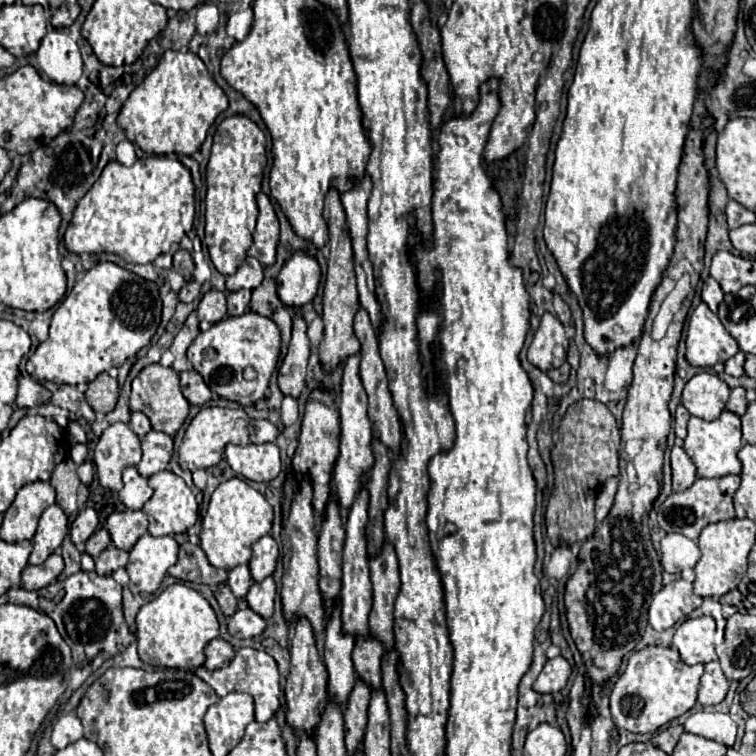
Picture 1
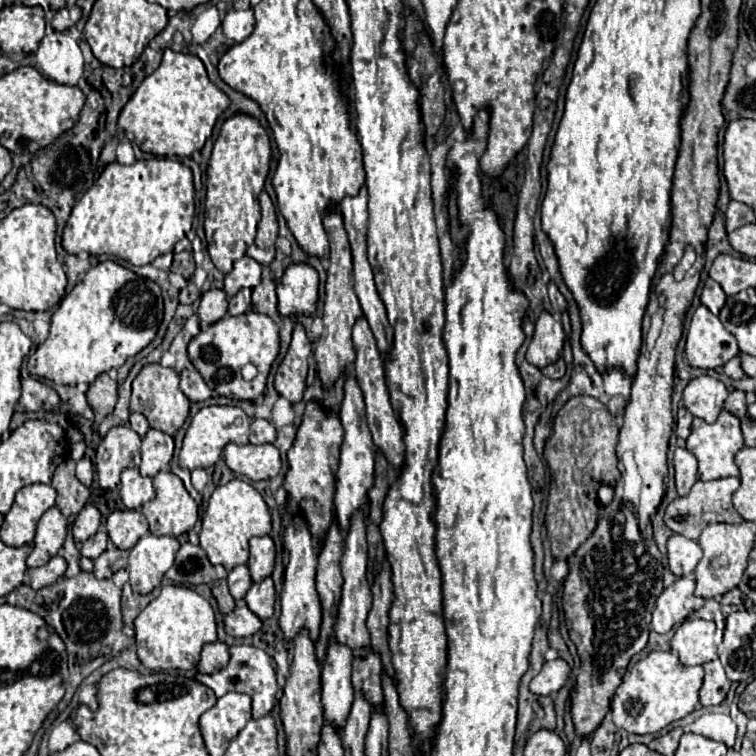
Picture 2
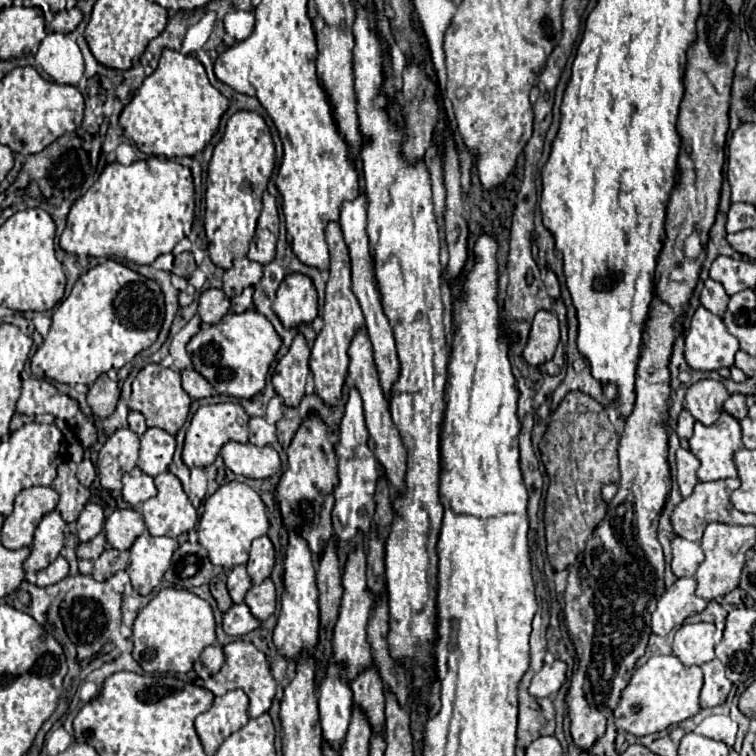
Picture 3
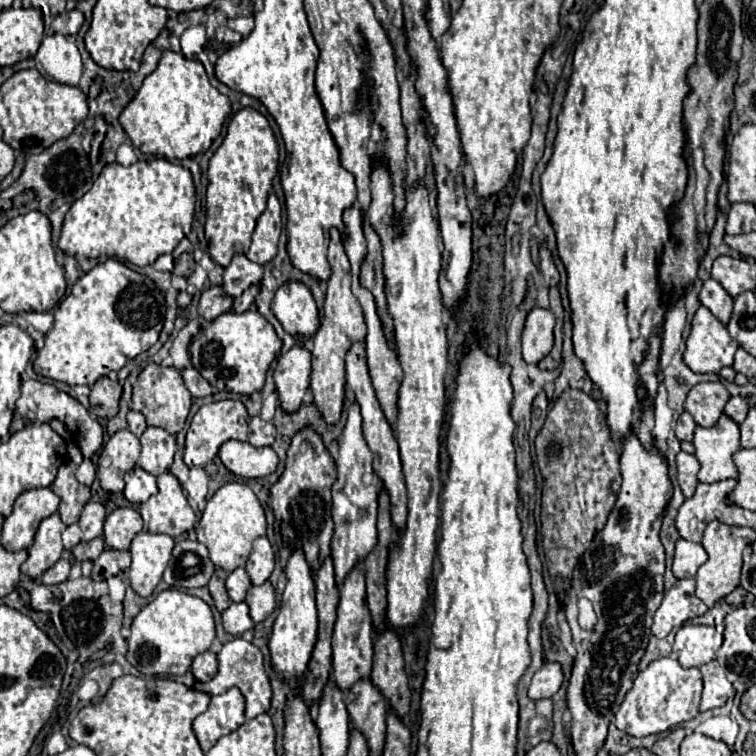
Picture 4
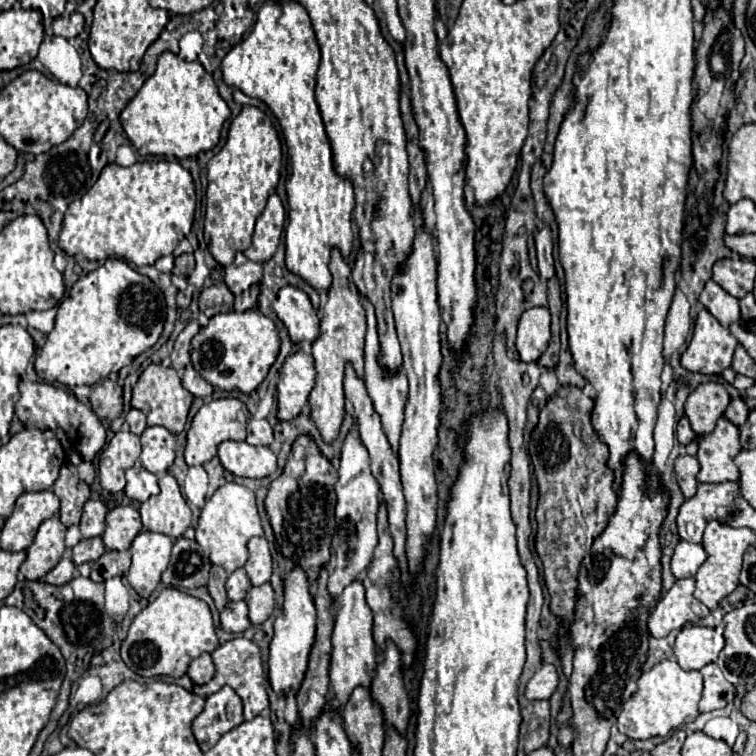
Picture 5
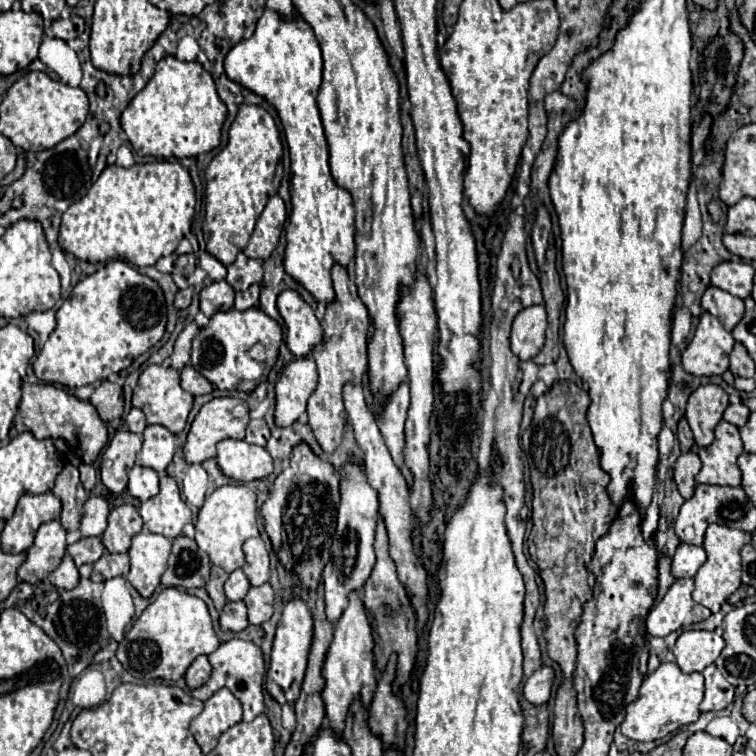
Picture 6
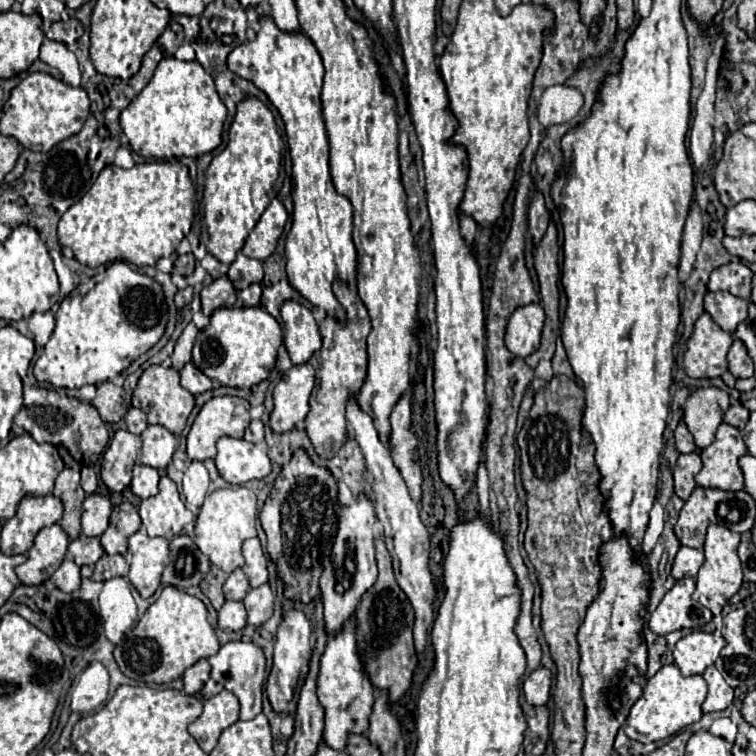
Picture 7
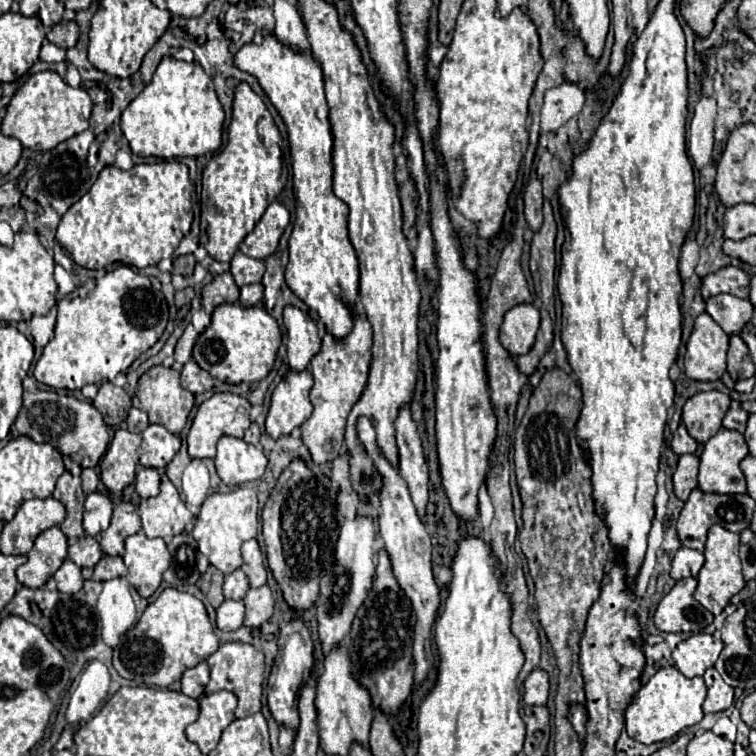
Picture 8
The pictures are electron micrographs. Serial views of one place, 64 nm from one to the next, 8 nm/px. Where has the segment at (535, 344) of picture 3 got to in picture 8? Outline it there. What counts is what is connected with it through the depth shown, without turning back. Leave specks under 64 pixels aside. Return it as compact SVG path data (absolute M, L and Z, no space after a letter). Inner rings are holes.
M518 304L504 316L500 328L500 342L512 356L526 354L536 342L538 326L540 310L534 304Z

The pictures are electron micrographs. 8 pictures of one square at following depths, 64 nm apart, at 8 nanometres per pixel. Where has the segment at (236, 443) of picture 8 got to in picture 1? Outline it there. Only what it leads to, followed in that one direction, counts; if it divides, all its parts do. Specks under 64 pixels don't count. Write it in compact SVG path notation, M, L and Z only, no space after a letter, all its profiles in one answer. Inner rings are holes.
M228 444L226 460L236 474L254 482L270 482L280 474L280 450L276 444Z

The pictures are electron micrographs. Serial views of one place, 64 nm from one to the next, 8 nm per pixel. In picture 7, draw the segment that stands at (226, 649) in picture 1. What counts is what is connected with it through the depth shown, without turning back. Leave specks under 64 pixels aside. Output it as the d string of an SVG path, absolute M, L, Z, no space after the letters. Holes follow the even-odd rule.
M202 658L184 672L184 678L182 678L184 680L184 692L186 694L200 692L208 678L210 678L210 664L206 658Z

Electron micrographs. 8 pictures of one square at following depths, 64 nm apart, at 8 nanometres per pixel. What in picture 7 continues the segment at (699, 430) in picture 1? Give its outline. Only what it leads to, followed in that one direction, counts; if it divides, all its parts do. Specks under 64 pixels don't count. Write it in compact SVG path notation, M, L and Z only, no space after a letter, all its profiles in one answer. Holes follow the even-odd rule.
M722 422L718 426L714 442L700 450L702 470L696 474L696 482L704 488L720 490L742 490L744 478L738 466L738 458L746 454L746 444L738 428Z

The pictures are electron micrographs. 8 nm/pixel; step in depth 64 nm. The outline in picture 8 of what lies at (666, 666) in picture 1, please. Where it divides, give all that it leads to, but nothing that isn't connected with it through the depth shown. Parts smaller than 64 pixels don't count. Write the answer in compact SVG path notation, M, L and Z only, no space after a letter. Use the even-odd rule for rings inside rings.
M660 668L648 684L644 684L626 710L626 732L632 740L642 744L662 742L674 738L682 728L694 726L702 720L702 702L706 698L706 684L700 676L686 678L678 668Z

